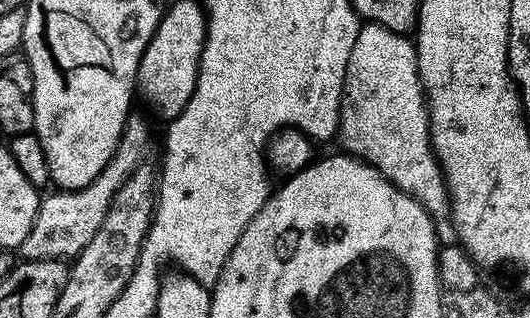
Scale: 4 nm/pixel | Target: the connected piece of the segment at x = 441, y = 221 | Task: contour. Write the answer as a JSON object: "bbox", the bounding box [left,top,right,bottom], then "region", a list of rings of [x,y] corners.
{"bbox":[340,22,458,246],"region":[[[377,22],[358,25],[355,44],[351,48],[351,60],[347,60],[345,94],[341,98],[340,142],[340,149],[344,153],[374,166],[392,186],[398,186],[404,194],[410,194],[427,211],[441,246],[452,246],[458,241],[449,188],[441,164],[437,161],[437,153],[433,150],[433,139],[429,135],[429,108],[425,89],[421,87],[421,77],[417,74],[417,48],[406,35],[391,32],[391,28],[383,28]]]}

